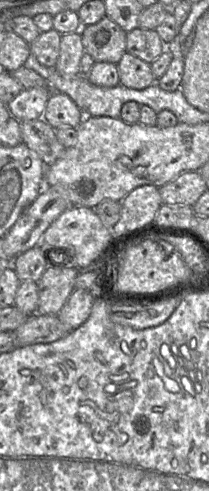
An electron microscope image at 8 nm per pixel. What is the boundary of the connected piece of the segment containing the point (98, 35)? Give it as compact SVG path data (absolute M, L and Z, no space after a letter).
M105 16L96 24L82 26L81 38L84 53L88 53L95 62L118 64L126 52L126 35L127 32L121 29L117 23Z

